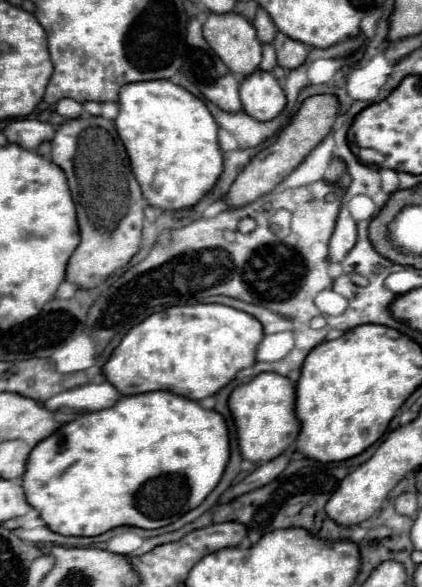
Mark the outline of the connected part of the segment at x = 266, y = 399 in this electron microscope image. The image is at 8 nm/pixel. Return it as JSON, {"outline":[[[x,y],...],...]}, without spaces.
{"outline":[[[261,373],[253,381],[239,385],[229,397],[229,409],[233,413],[239,437],[239,449],[243,459],[265,463],[289,449],[301,431],[301,423],[295,415],[295,385],[289,377],[279,373]]]}

